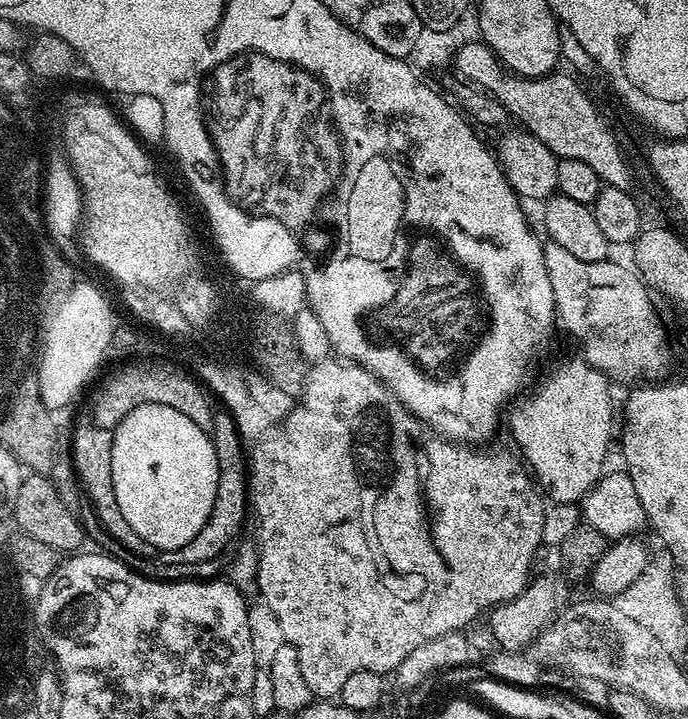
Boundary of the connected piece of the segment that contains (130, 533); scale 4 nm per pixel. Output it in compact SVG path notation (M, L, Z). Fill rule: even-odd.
M85 422L77 423L71 433L70 449L72 448L72 468L92 503L91 511L98 517L100 524L118 543L139 556L153 557L154 549L144 538L139 537L130 522L122 515L118 507L118 498L114 498L114 478L110 470L110 454L112 453L112 432L107 428L99 428L97 424Z

